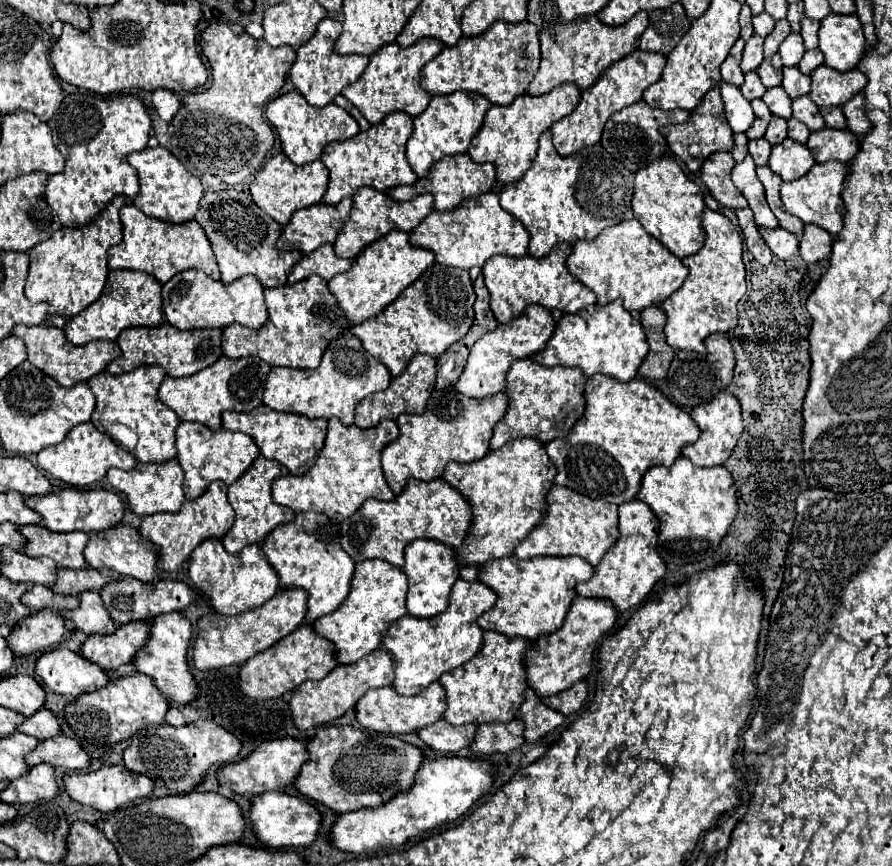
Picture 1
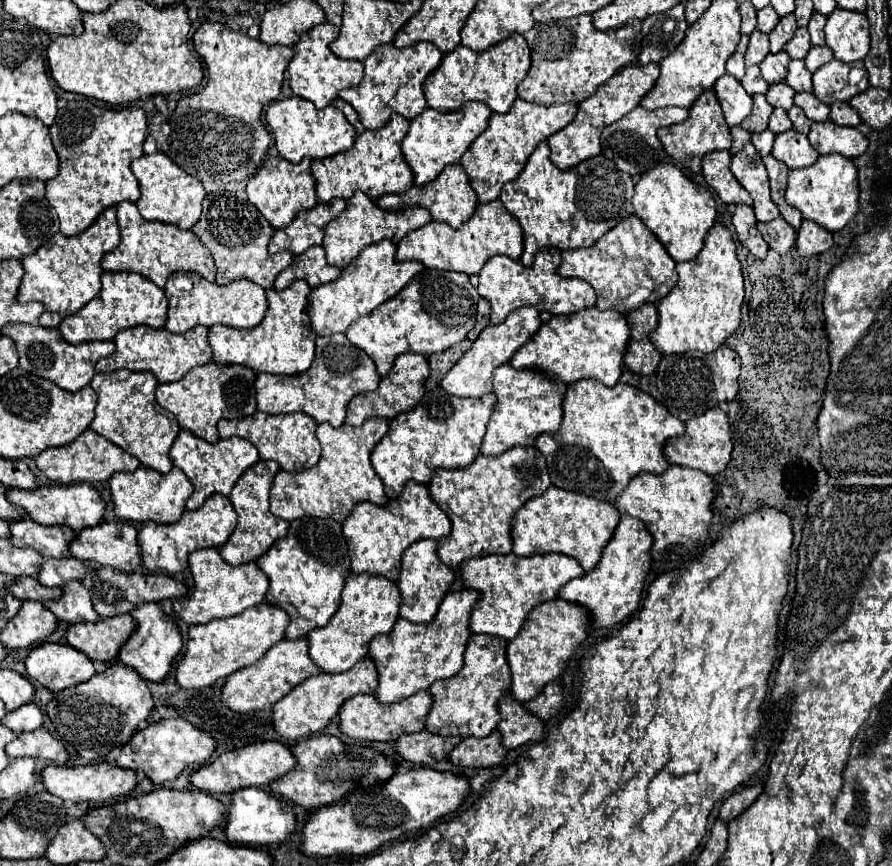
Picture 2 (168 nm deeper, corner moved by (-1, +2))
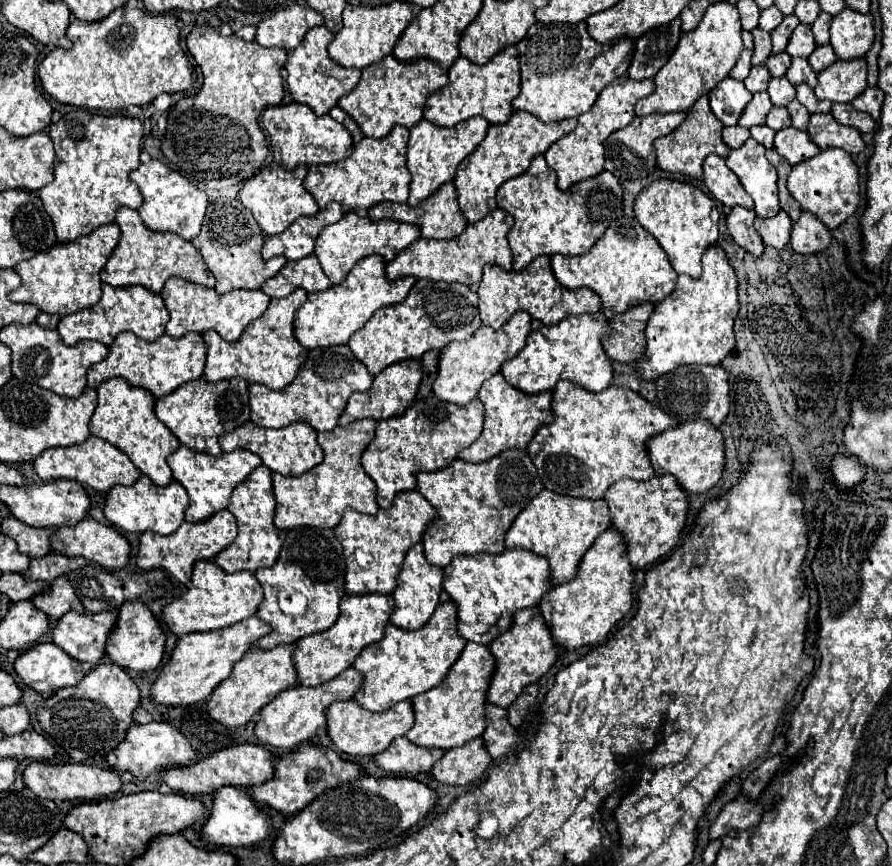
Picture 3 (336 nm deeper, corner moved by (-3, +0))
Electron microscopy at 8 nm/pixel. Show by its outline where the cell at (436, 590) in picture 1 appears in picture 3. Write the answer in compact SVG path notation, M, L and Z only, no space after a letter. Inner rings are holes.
M415 544L407 552L403 568L397 576L397 588L391 594L395 604L393 604L393 612L389 616L389 622L395 624L397 628L403 628L403 630L419 630L423 624L427 624L427 620L431 618L431 614L435 612L435 608L439 604L441 582L443 582L443 568L429 564L423 554L423 544Z

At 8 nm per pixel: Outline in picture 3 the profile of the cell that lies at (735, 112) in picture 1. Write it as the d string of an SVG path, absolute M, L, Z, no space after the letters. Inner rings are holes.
M727 76L723 82L719 82L711 92L709 92L709 104L711 112L725 124L733 126L737 124L737 118L741 116L743 108L751 100L751 92L745 88L741 80L735 80Z

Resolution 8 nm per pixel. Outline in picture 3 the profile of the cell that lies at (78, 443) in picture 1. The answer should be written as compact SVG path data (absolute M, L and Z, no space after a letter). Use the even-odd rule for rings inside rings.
M89 436L81 444L73 444L73 446L65 446L65 448L49 448L35 458L33 466L41 480L67 478L67 480L85 484L97 492L107 492L111 486L117 486L117 484L131 486L141 476L141 472L133 466L133 462L121 450L117 450L109 442L95 438L95 436Z

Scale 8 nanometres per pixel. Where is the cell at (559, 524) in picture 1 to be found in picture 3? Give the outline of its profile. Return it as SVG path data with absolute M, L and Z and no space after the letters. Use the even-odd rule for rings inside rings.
M543 490L531 504L515 518L505 536L507 548L525 548L547 558L551 568L551 584L559 586L571 580L577 572L577 564L585 552L593 546L595 538L611 524L605 500L567 498L551 490Z

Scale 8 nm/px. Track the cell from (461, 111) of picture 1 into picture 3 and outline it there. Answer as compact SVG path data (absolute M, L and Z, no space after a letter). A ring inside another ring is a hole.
M481 116L467 120L467 124L457 124L455 128L439 128L427 120L421 120L417 126L413 126L407 150L407 168L413 176L413 182L407 204L417 206L421 200L437 192L441 184L451 182L457 172L457 166L463 162L465 156L469 156L479 146L479 142L485 138L487 128L489 124Z

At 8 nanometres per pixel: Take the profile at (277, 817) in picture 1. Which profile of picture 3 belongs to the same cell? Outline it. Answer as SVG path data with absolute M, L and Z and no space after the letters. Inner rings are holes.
M223 786L219 788L219 792L213 792L213 808L203 826L197 830L197 836L201 842L211 846L227 846L227 848L253 846L267 838L269 826L271 818L263 810L259 810L257 804L241 788Z

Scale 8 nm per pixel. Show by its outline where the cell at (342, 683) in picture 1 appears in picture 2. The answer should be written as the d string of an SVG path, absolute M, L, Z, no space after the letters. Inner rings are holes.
M363 658L347 672L341 672L341 674L321 672L317 676L307 678L293 692L289 692L285 698L275 702L273 706L275 730L287 740L297 740L323 730L331 722L331 718L339 712L345 700L357 694L369 694L369 692L373 694L377 690L377 676L379 676L377 664L373 662L373 658Z

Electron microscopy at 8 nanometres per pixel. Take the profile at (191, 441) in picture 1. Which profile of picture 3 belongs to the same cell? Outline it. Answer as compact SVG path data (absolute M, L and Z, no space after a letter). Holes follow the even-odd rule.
M179 446L179 450L173 452L167 458L167 462L169 462L171 470L173 470L173 478L189 494L189 508L185 512L185 520L195 522L195 524L205 522L207 518L211 518L219 510L225 510L235 486L241 484L243 480L247 480L247 476L257 466L261 466L259 456L255 456L253 452L233 450L233 452L225 452L219 458L215 458L215 456L209 456L209 454L203 454L203 452L189 450L187 446Z

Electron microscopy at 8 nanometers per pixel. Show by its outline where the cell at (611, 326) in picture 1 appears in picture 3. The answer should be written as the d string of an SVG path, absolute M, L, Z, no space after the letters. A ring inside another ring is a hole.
M603 312L569 316L555 326L543 326L529 334L525 348L515 358L501 364L501 374L513 388L527 394L553 390L559 380L569 380L589 392L605 390L611 384L613 368L601 348L601 336L607 336L609 330Z

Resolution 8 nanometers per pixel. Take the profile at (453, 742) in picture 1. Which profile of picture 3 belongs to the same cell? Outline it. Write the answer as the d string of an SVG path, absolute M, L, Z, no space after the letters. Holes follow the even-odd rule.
M399 736L391 742L391 746L385 752L373 756L373 760L385 772L415 776L415 774L427 774L443 754L445 754L443 750L419 748L411 744L405 736Z

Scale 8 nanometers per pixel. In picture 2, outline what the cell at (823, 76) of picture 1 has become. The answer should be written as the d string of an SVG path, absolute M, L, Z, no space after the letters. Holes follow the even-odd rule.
M831 60L825 66L821 66L813 74L815 98L821 100L823 104L833 104L833 102L849 102L853 96L861 94L869 86L869 80L867 76L863 76L863 80L857 86L853 86L847 80L849 70L851 70L849 64L837 60Z

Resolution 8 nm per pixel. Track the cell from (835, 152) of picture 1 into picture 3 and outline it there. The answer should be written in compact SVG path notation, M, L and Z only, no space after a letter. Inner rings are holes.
M811 114L807 132L821 150L841 148L849 154L859 154L865 148L857 128L839 124L831 114Z

